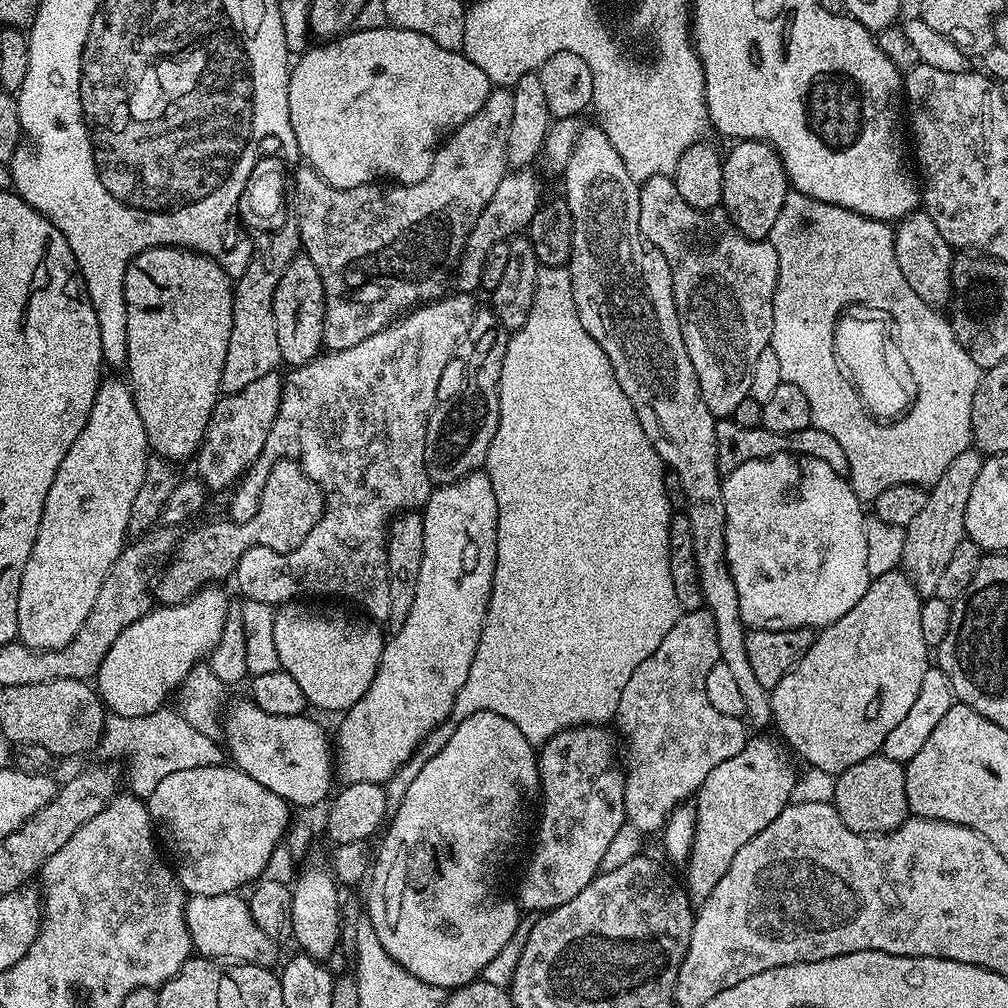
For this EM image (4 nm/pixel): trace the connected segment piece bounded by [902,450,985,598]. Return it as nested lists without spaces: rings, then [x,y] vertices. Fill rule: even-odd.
[[[969,450],[958,454],[950,466],[931,485],[928,492],[928,501],[918,518],[910,522],[905,532],[905,550],[902,563],[903,571],[912,577],[921,597],[934,596],[938,590],[938,578],[942,578],[942,570],[950,563],[958,542],[966,539],[964,535],[964,523],[966,522],[966,502],[970,502],[970,490],[982,470],[985,457],[975,450]]]

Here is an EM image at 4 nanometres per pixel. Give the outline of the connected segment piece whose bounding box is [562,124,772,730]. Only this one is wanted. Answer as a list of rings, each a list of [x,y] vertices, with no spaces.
[[[594,126],[583,127],[570,154],[570,162],[562,170],[564,176],[563,199],[567,200],[570,214],[573,215],[572,255],[566,265],[572,275],[574,306],[586,334],[606,350],[610,366],[618,378],[618,386],[630,398],[646,438],[658,450],[670,472],[679,477],[682,490],[688,499],[687,513],[690,530],[694,534],[694,562],[698,562],[698,578],[704,595],[704,607],[718,626],[718,650],[720,663],[730,669],[746,702],[746,716],[751,727],[764,730],[772,724],[772,697],[769,689],[758,682],[746,658],[746,626],[738,610],[738,590],[734,590],[734,578],[728,569],[726,554],[726,505],[722,503],[722,473],[718,470],[718,442],[716,441],[717,417],[700,397],[698,374],[694,374],[694,362],[686,354],[686,342],[682,342],[682,330],[678,322],[678,310],[674,306],[672,271],[666,258],[654,246],[654,242],[644,239],[640,229],[640,184],[637,177],[626,170],[620,149],[609,139],[604,130]]]

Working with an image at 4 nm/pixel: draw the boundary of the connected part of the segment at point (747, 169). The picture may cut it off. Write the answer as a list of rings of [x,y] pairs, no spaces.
[[[737,140],[731,145],[728,156],[723,157],[722,198],[723,211],[727,212],[739,232],[751,240],[766,240],[782,206],[790,194],[788,175],[782,166],[782,158],[766,142],[761,140]]]

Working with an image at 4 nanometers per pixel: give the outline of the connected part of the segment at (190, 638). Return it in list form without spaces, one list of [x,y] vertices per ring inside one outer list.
[[[209,586],[180,604],[153,607],[114,638],[94,677],[94,687],[111,715],[142,718],[169,703],[191,668],[201,663],[219,642],[230,609],[228,596],[220,588],[223,587]]]

